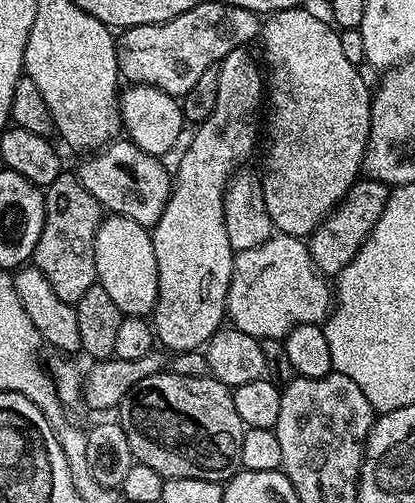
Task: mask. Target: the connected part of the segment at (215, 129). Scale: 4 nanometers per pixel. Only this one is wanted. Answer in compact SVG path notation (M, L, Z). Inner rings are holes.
M239 47L220 60L218 99L214 111L195 128L196 136L189 141L176 171L174 167L172 192L166 201L166 209L162 209L162 217L158 217L155 227L151 228L154 261L158 261L158 301L150 322L159 346L172 353L201 350L210 341L212 334L221 330L226 319L224 306L230 289L234 252L230 237L226 237L224 191L228 188L228 180L240 165L236 163L242 162L256 147L256 114L260 107L262 111L266 99L266 79L261 64L257 56L255 59L250 52Z

